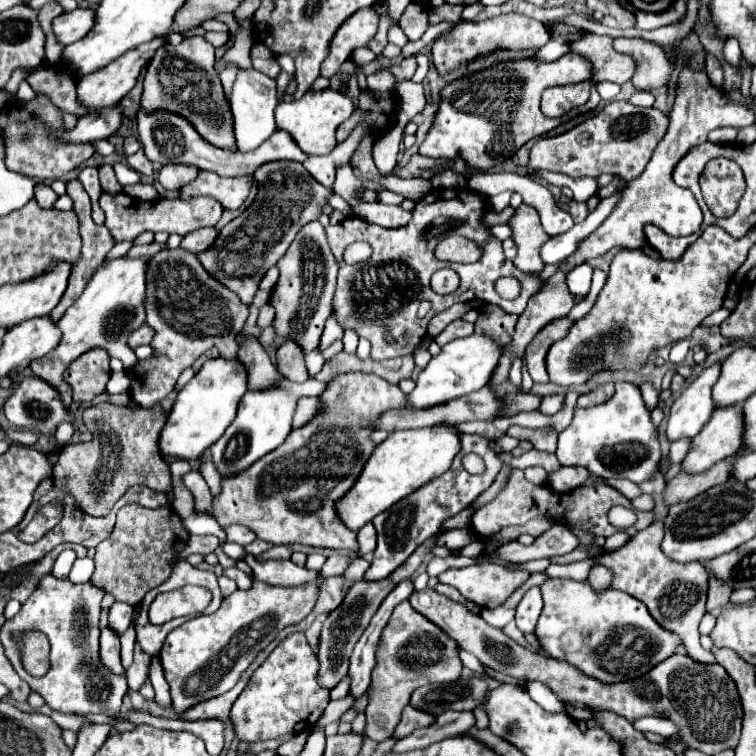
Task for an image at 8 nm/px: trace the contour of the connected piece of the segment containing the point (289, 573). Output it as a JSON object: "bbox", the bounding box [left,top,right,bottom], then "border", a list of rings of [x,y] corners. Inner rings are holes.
{"bbox":[244,553,317,586],"border":[[[247,553],[244,560],[255,572],[257,580],[279,584],[279,586],[299,586],[303,582],[313,582],[317,578],[317,572],[305,570],[291,560],[265,560],[259,562],[250,553]]]}

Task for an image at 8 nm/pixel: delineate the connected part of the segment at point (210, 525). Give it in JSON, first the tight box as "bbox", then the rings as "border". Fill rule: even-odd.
{"bbox":[181,514,227,544],"border":[[[193,514],[189,518],[183,518],[181,522],[185,524],[185,530],[189,534],[211,534],[211,536],[217,536],[221,544],[227,542],[227,534],[223,532],[223,528],[217,524],[217,522],[205,522],[207,518],[203,514]]]}

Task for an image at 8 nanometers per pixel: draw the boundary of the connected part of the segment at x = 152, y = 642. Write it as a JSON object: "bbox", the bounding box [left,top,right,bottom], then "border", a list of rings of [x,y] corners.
{"bbox":[135,596,189,656],"border":[[[145,596],[145,598],[141,600],[143,608],[141,608],[141,614],[139,614],[137,624],[135,624],[137,642],[141,644],[141,648],[143,648],[149,656],[157,656],[157,654],[161,652],[161,644],[165,642],[165,636],[167,636],[173,628],[177,628],[177,626],[181,626],[183,622],[189,620],[189,618],[175,618],[175,620],[171,620],[171,622],[167,622],[167,624],[161,624],[161,626],[151,624],[149,618],[147,618],[145,608],[149,608],[149,604],[151,604],[153,600],[155,600],[155,596]]]}

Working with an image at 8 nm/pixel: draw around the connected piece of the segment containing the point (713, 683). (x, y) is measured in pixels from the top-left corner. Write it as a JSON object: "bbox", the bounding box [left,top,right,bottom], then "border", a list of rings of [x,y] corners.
{"bbox":[409,589,743,754],"border":[[[434,589],[415,590],[409,602],[427,620],[449,634],[449,638],[457,640],[459,648],[471,652],[487,668],[519,680],[539,680],[547,684],[561,702],[583,702],[587,708],[607,708],[627,718],[629,722],[643,716],[667,712],[669,720],[673,720],[681,728],[677,740],[683,740],[689,748],[701,750],[705,754],[717,754],[723,748],[735,748],[739,744],[743,708],[735,682],[719,664],[705,666],[689,660],[685,654],[673,654],[637,680],[607,686],[597,682],[595,678],[581,674],[577,668],[563,660],[545,658],[539,652],[529,652],[527,648],[521,650],[521,646],[505,636],[503,630],[489,626],[479,614],[469,612],[461,602],[453,602]]]}

